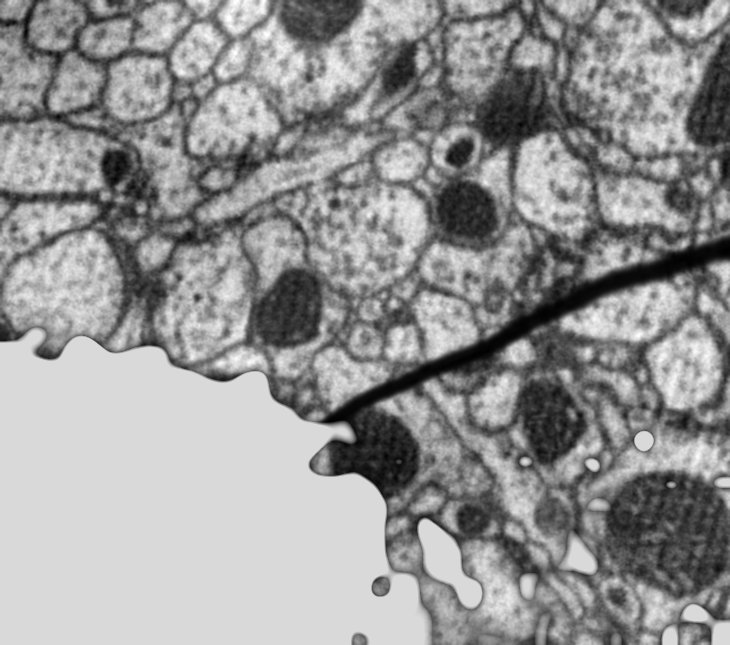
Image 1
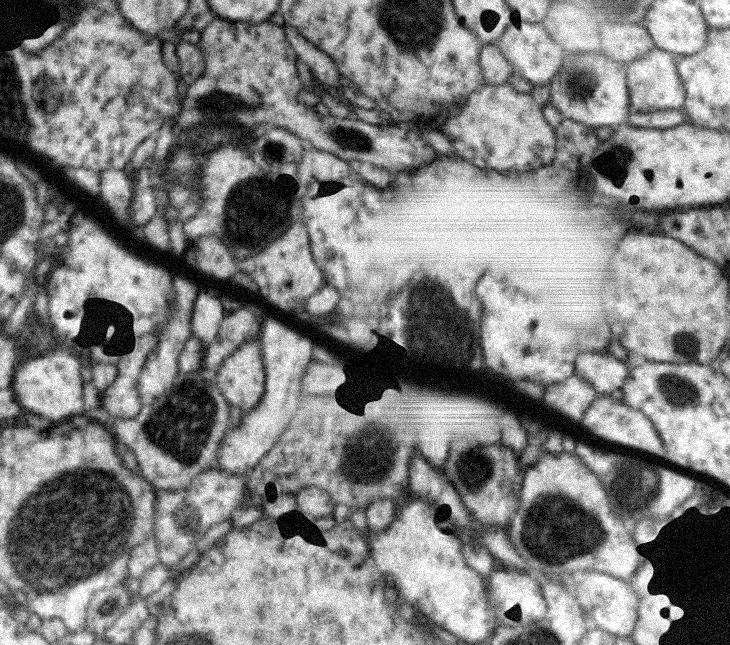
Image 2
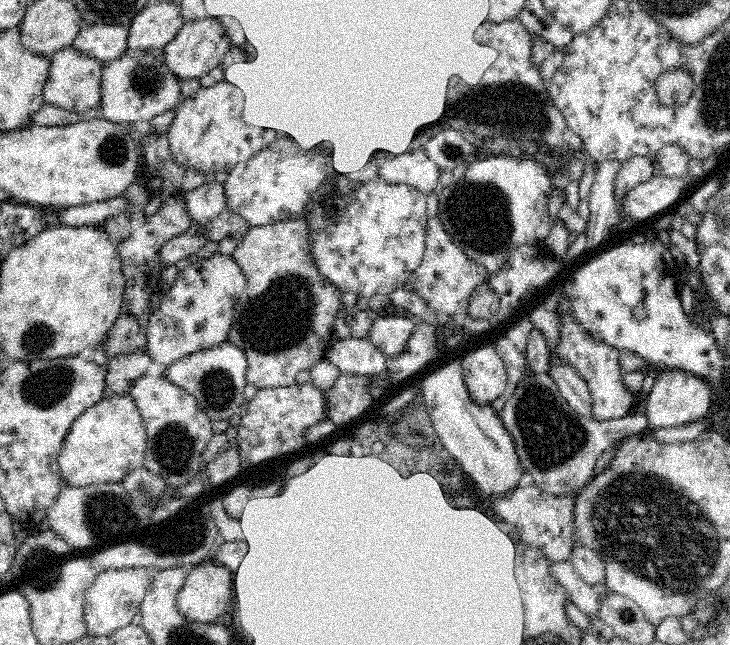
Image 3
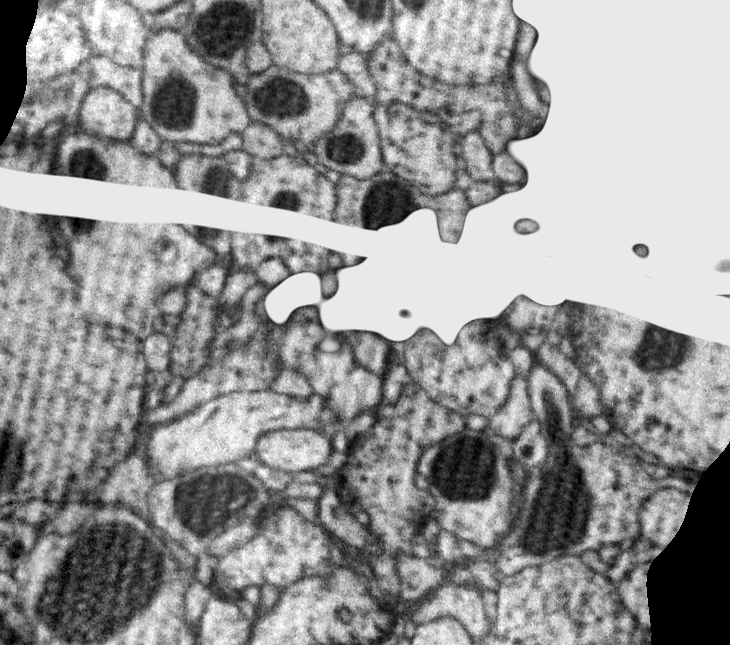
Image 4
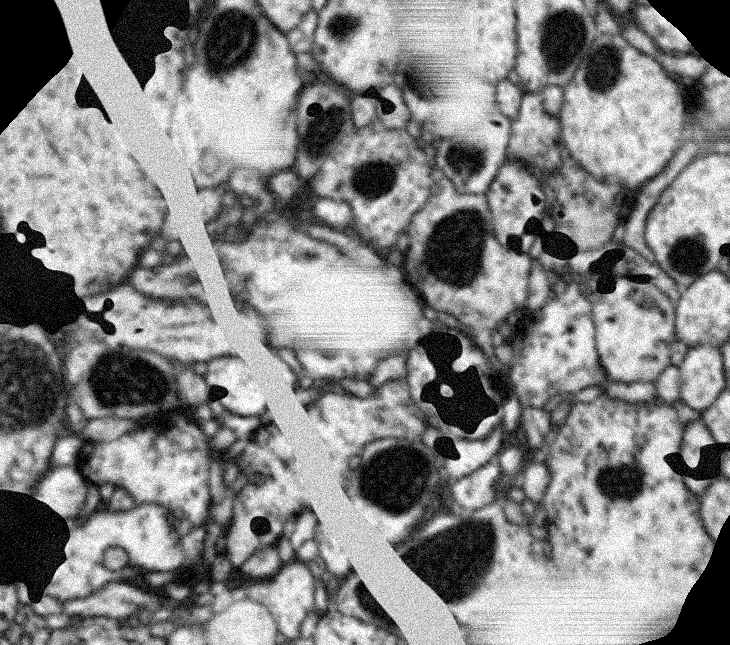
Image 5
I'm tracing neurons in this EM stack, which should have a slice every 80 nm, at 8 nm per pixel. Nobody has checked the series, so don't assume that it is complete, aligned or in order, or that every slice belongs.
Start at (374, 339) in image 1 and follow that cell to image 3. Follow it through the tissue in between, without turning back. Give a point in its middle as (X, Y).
(358, 355)

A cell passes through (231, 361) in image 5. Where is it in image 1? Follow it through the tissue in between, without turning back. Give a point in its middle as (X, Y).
(493, 405)

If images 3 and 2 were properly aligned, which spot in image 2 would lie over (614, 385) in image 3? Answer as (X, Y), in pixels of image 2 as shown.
(118, 378)

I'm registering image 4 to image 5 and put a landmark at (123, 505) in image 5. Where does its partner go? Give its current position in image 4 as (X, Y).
(273, 601)

